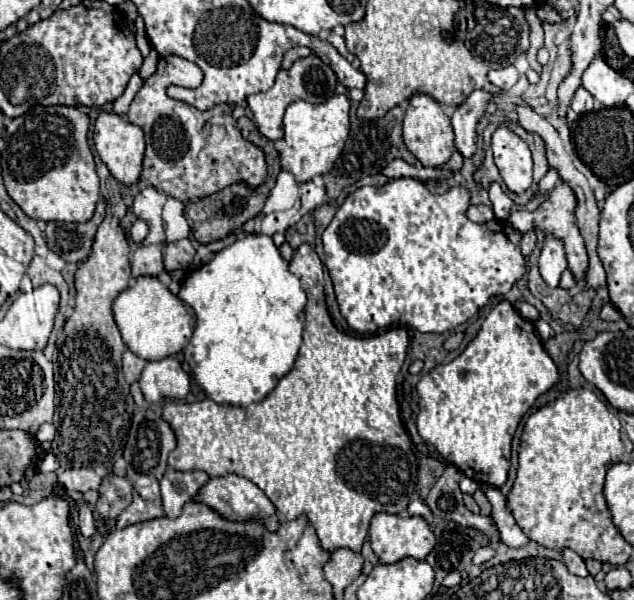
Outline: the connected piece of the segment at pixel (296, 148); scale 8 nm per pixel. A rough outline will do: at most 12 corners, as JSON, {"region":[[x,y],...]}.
{"region":[[350,99],[284,113],[282,169],[326,175],[350,131]]}

